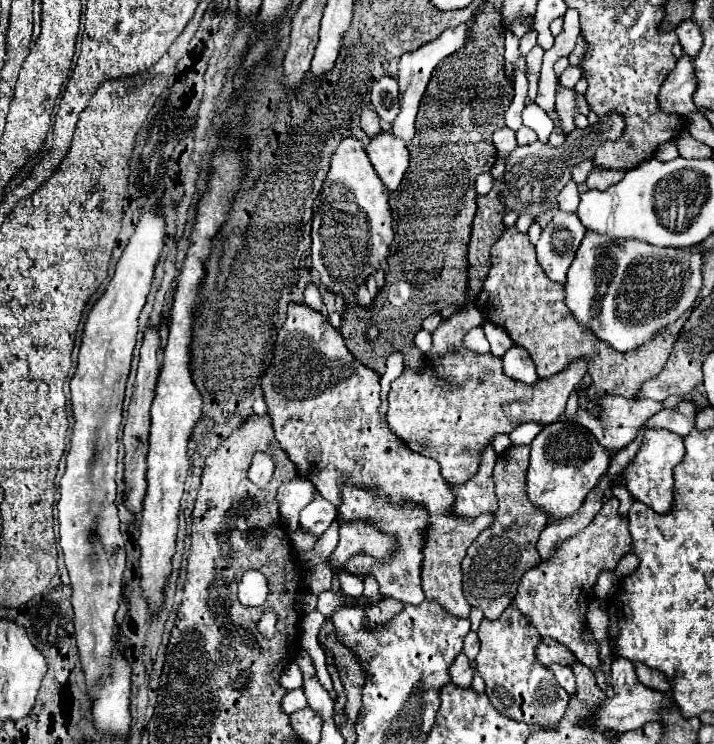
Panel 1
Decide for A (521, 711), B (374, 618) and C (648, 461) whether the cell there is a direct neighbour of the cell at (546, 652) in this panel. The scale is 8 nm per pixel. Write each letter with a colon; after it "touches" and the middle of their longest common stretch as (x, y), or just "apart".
A: touches (535, 655)
B: apart
C: apart

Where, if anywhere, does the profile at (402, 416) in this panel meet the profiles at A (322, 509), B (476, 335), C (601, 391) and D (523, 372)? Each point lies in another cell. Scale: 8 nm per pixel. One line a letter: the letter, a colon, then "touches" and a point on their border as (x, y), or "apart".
A: apart
B: touches (475, 352)
C: touches (567, 367)
D: touches (516, 378)

